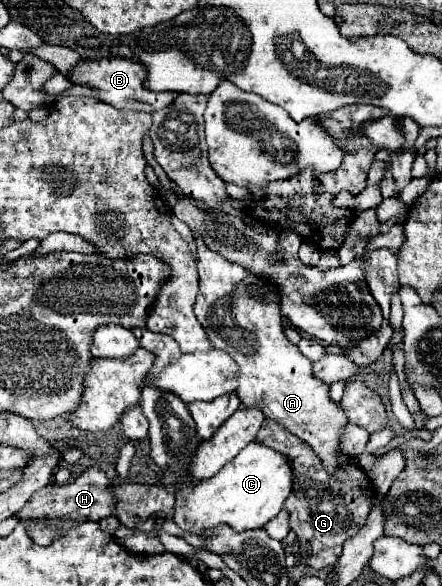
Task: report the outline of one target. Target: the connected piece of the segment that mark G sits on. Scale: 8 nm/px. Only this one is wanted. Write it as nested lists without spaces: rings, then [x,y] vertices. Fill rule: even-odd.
[[[264,418],[262,428],[258,430],[256,442],[262,442],[266,446],[272,446],[272,450],[280,450],[290,458],[294,466],[294,492],[290,498],[286,498],[286,512],[290,514],[290,530],[298,538],[300,554],[306,554],[306,548],[312,546],[312,554],[308,554],[306,564],[314,570],[330,568],[342,554],[342,544],[346,538],[352,538],[366,522],[370,514],[370,500],[372,490],[362,486],[362,482],[368,482],[366,474],[360,470],[354,458],[338,454],[338,462],[342,462],[340,474],[328,474],[326,468],[320,464],[318,456],[304,446],[294,434],[288,434],[286,428],[278,426],[278,422]]]

